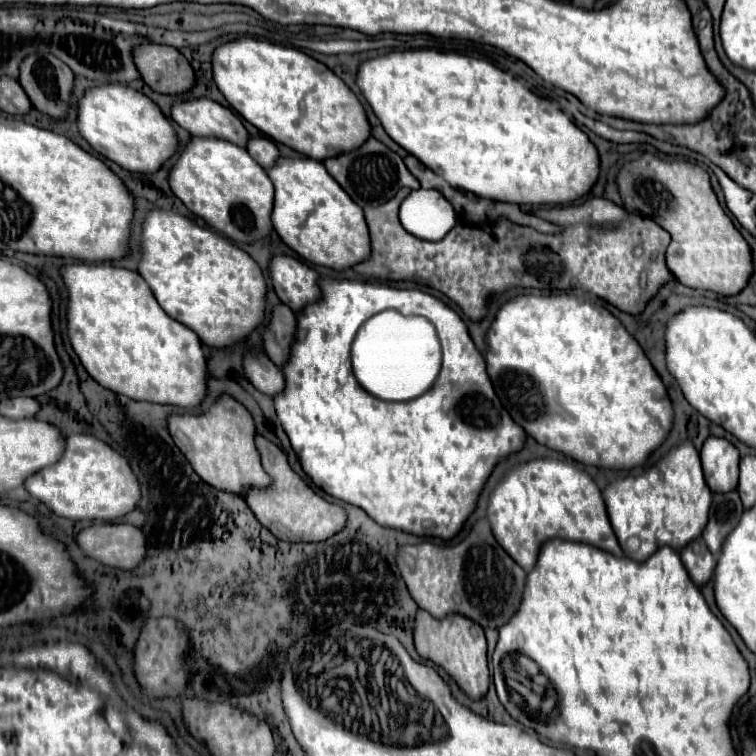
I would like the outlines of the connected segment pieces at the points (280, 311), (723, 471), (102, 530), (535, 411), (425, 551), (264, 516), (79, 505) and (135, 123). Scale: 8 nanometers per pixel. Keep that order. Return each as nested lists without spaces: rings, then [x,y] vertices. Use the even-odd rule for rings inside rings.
[[[287,305],[275,307],[271,323],[263,335],[263,343],[265,343],[265,351],[269,359],[273,359],[279,367],[283,367],[287,359],[291,357],[291,345],[295,341],[295,327],[297,327],[295,313]]]
[[[709,437],[701,449],[705,481],[711,491],[735,491],[739,479],[739,451],[733,443]]]
[[[97,523],[77,535],[77,543],[91,559],[109,567],[135,569],[147,557],[143,529],[129,523]]]
[[[561,293],[561,295],[525,295],[525,297],[517,297],[513,301],[507,301],[491,329],[489,329],[489,335],[487,335],[487,373],[493,381],[493,387],[503,403],[503,407],[509,411],[509,415],[513,417],[513,421],[517,421],[527,435],[531,435],[537,443],[553,449],[553,451],[559,451],[583,465],[595,465],[595,467],[605,467],[605,469],[633,469],[633,467],[641,467],[649,457],[651,453],[667,439],[671,427],[673,427],[673,407],[671,407],[671,399],[667,399],[667,389],[659,377],[659,373],[653,369],[651,361],[647,359],[647,355],[643,353],[641,345],[627,333],[627,329],[621,325],[621,321],[617,317],[613,317],[605,307],[597,305],[595,301],[587,299],[587,297],[579,297],[579,295],[567,295],[567,293]]]
[[[487,519],[475,523],[469,537],[457,545],[405,545],[397,553],[399,571],[415,603],[437,619],[459,613],[481,627],[499,629],[515,615],[523,599],[527,573],[495,541]]]
[[[257,435],[257,447],[259,447],[261,463],[263,463],[265,471],[273,477],[273,485],[267,491],[257,491],[257,489],[251,491],[245,497],[245,501],[251,507],[251,511],[255,513],[255,517],[259,519],[259,523],[263,523],[263,527],[267,527],[275,537],[279,537],[283,541],[291,541],[291,543],[319,543],[323,539],[329,539],[331,535],[335,535],[335,531],[341,531],[345,527],[345,523],[347,523],[345,509],[319,497],[289,467],[287,455],[277,445],[273,445],[265,437]]]
[[[69,435],[65,441],[65,455],[51,467],[45,467],[25,481],[25,489],[51,507],[53,513],[73,521],[113,521],[131,513],[141,499],[141,485],[135,477],[129,461],[119,455],[113,447],[91,435]]]
[[[127,85],[89,89],[79,103],[79,131],[97,153],[133,173],[157,173],[179,147],[177,133],[161,109]]]

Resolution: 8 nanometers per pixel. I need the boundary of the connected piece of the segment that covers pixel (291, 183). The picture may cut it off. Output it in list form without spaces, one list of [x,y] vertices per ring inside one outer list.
[[[281,157],[275,167],[267,169],[267,173],[275,185],[275,231],[299,257],[333,271],[343,271],[363,263],[363,259],[371,255],[371,239],[363,209],[349,199],[335,179],[331,179],[323,163],[307,157]]]

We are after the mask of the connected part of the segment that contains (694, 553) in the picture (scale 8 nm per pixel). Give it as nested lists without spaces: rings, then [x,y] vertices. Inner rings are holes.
[[[697,539],[681,551],[681,561],[687,567],[693,583],[701,587],[711,579],[717,557],[713,557],[713,553],[707,549],[707,545],[701,539]]]

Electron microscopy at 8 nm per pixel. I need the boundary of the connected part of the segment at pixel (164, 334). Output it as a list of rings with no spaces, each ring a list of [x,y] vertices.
[[[77,263],[61,269],[65,283],[69,287],[69,339],[79,355],[87,373],[101,383],[103,387],[127,395],[129,399],[139,399],[147,403],[173,405],[191,409],[201,405],[207,395],[207,357],[201,345],[201,339],[183,323],[171,319],[159,303],[155,303],[155,295],[151,295],[151,287],[147,287],[145,279],[139,273],[109,265],[109,263]]]

